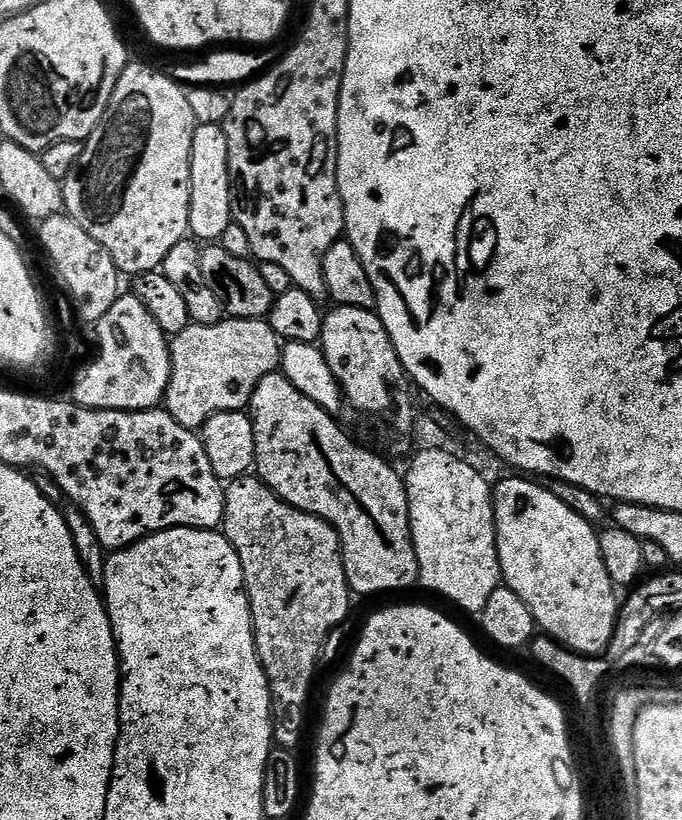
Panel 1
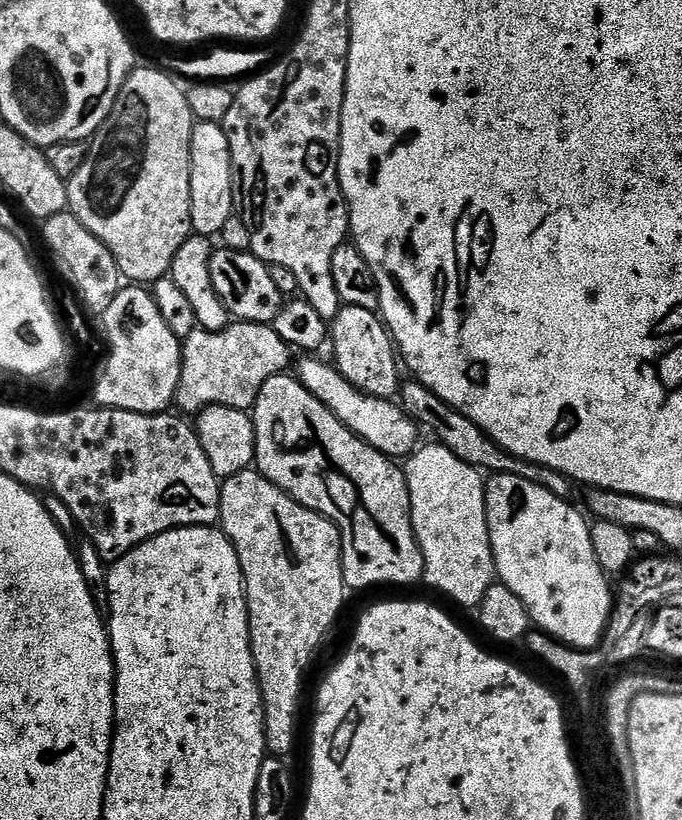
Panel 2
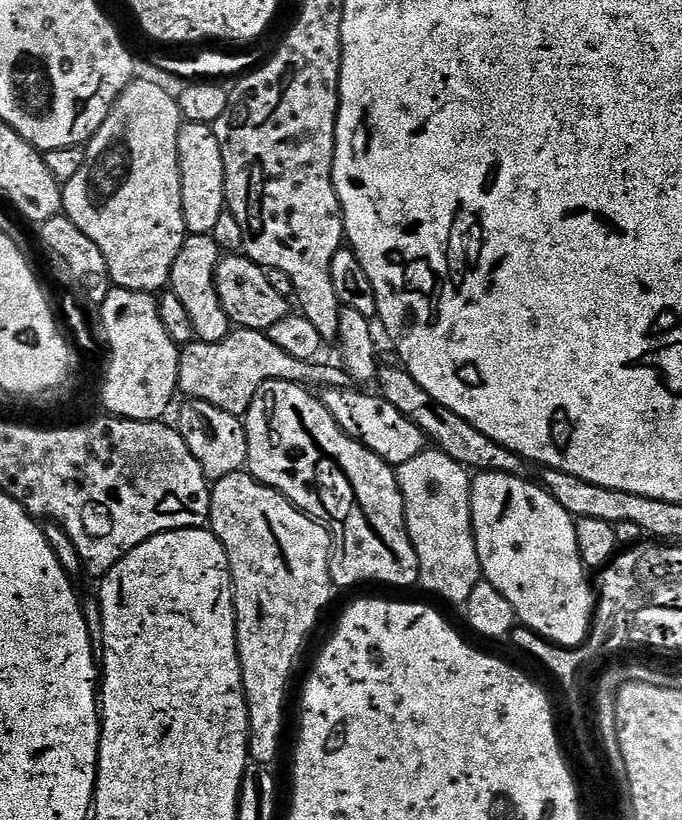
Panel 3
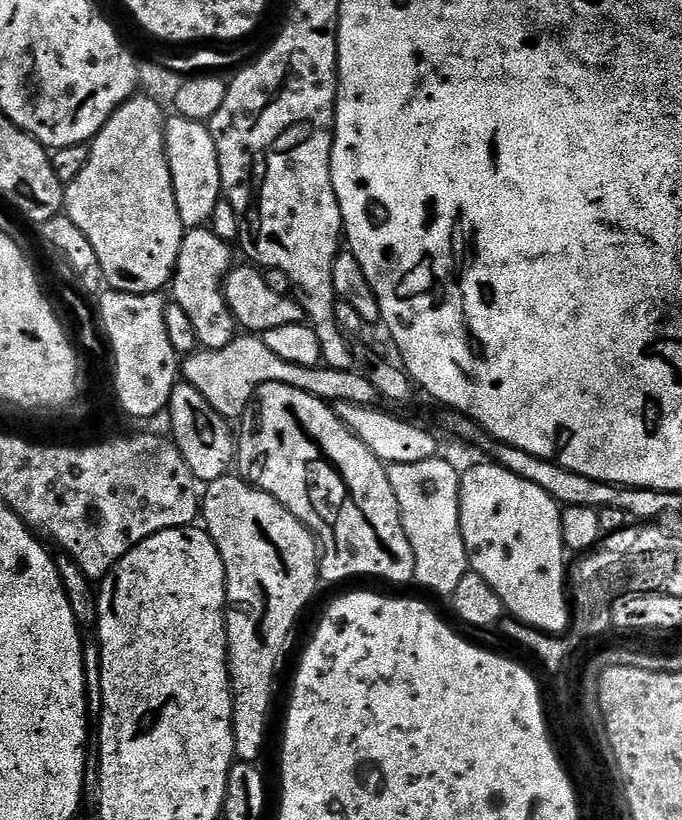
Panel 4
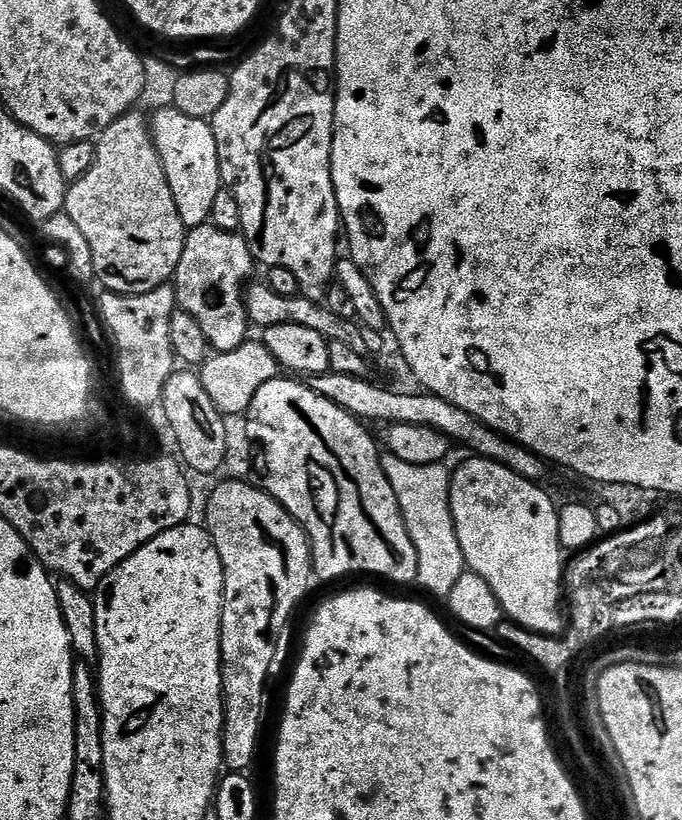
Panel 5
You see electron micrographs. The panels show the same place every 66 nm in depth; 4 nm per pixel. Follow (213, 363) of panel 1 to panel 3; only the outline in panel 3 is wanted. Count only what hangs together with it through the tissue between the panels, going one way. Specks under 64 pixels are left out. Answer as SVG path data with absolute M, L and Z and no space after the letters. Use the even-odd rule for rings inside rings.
M240 328L229 331L228 337L222 342L193 342L183 345L180 354L179 391L189 400L210 402L210 406L218 406L218 410L226 410L230 414L243 417L250 402L254 402L254 394L258 394L261 386L271 380L285 380L305 386L317 384L317 389L320 390L353 387L352 375L339 363L320 363L290 358L286 350L270 342L267 334Z

